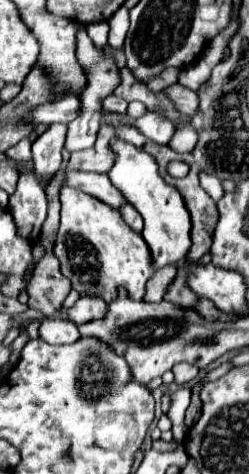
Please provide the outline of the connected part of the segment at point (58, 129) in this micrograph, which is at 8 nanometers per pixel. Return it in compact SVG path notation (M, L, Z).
M51 124L35 142L33 142L33 160L35 172L39 174L39 184L45 188L47 182L55 176L61 166L61 148L65 144L67 124Z

